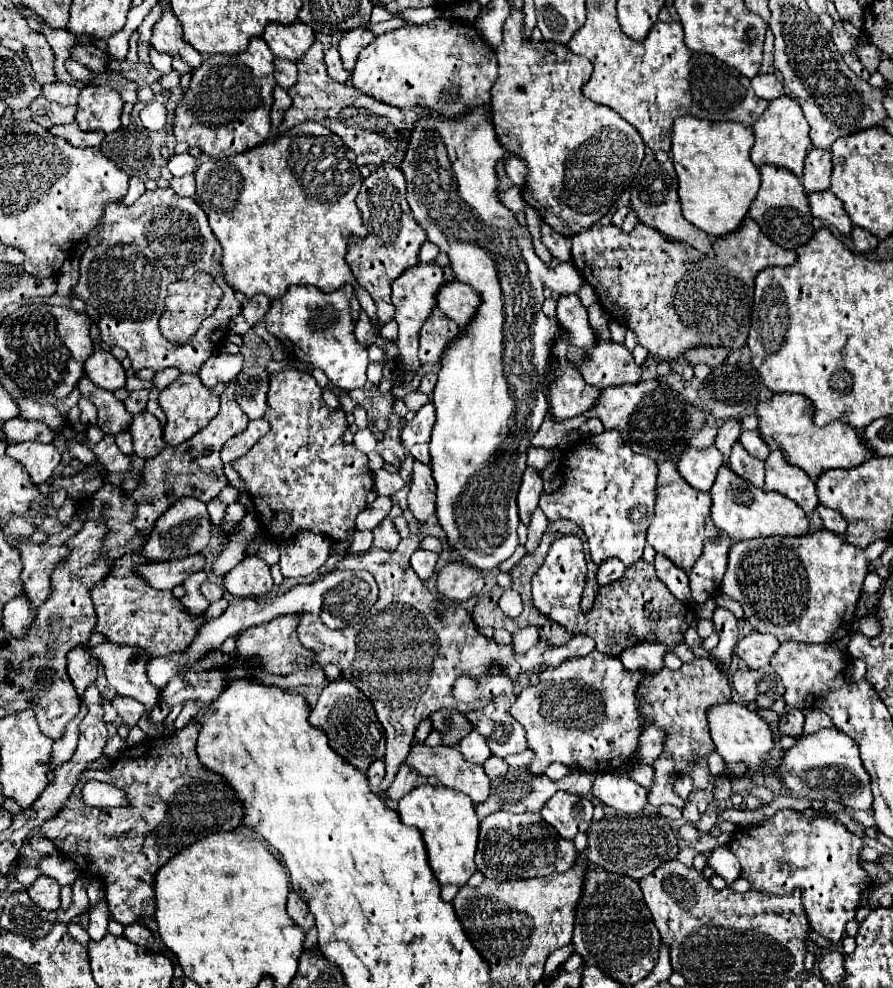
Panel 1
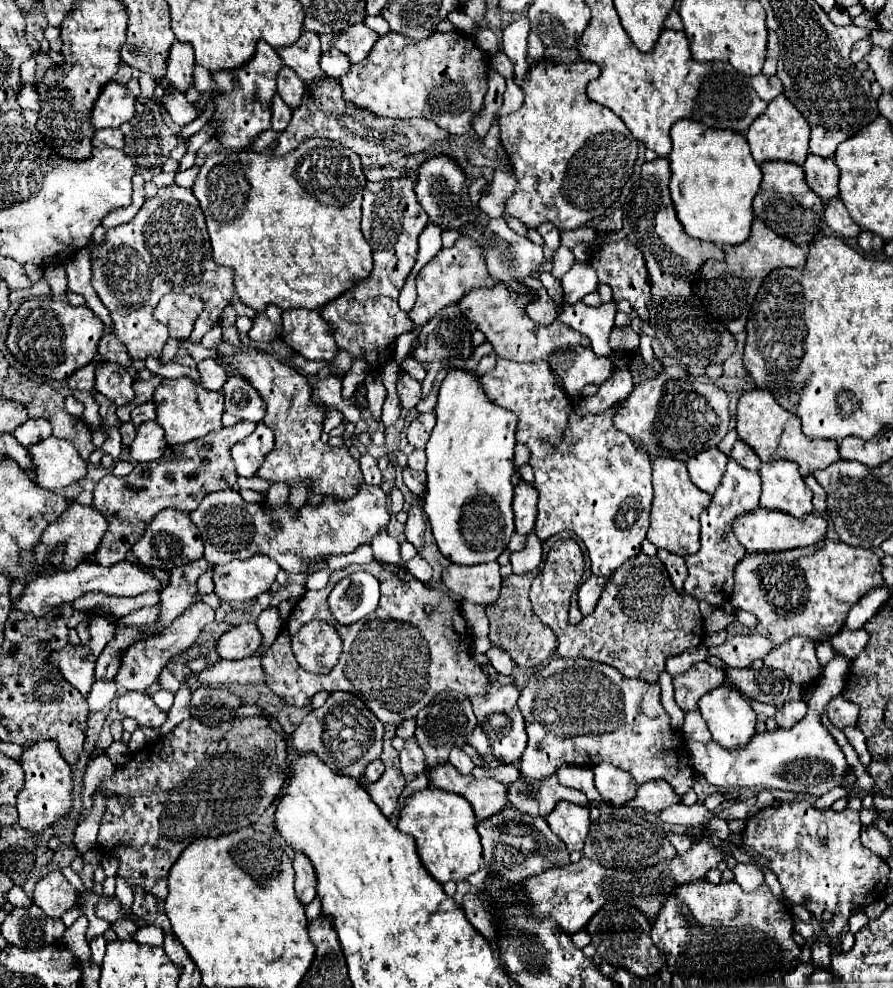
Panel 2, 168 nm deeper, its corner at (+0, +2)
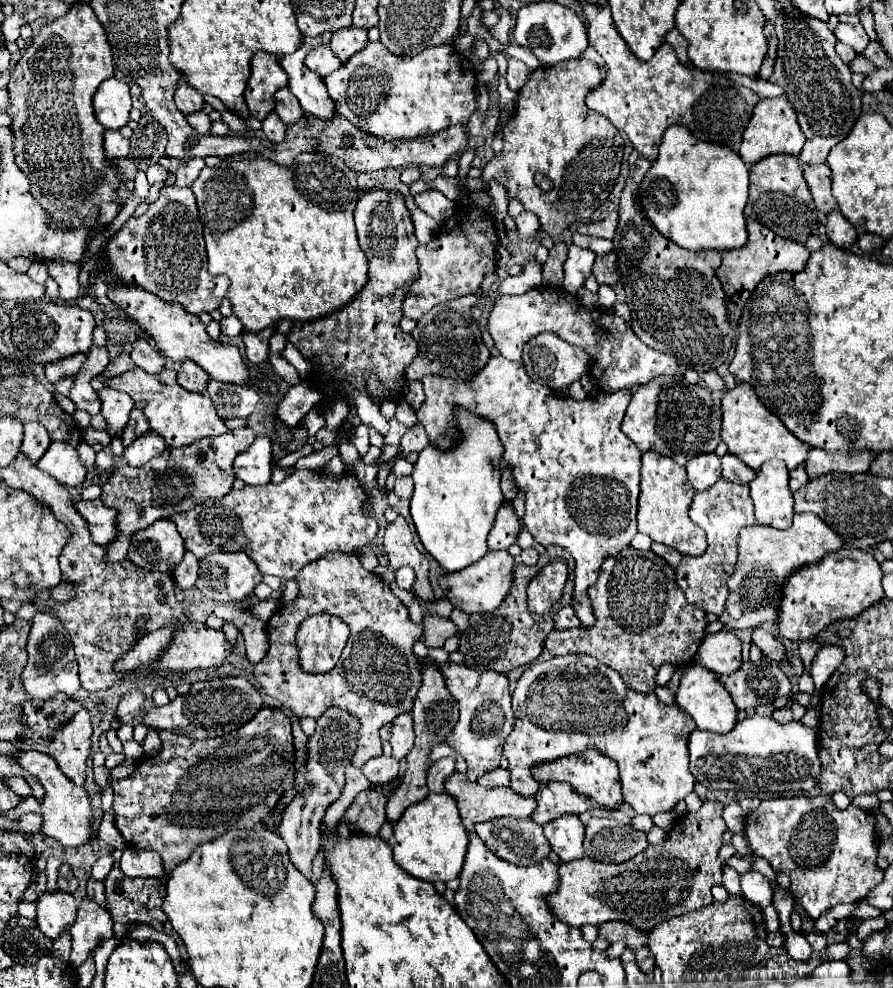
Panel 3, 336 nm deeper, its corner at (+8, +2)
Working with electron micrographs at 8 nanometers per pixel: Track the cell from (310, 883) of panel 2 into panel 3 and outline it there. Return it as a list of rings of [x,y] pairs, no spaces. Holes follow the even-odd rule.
[[[328,708],[322,718],[316,720],[316,732],[308,738],[306,742],[306,786],[304,790],[298,792],[298,796],[286,806],[284,810],[284,818],[280,822],[280,836],[284,838],[286,846],[288,846],[288,854],[290,854],[290,862],[294,862],[294,866],[304,874],[304,876],[312,876],[312,860],[318,854],[318,840],[320,840],[320,820],[324,818],[326,808],[338,800],[340,790],[344,786],[344,768],[350,766],[352,754],[354,754],[354,746],[352,742],[356,742],[358,738],[358,720],[354,720],[354,716],[350,716],[348,712],[342,712],[342,708]]]

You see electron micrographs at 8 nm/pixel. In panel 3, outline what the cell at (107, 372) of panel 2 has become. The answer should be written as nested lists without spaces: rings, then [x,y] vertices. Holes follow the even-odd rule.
[[[100,388],[98,396],[102,400],[102,416],[108,422],[108,434],[116,436],[122,432],[122,428],[128,422],[128,414],[134,408],[130,396],[126,396],[126,392],[118,392],[114,388]]]

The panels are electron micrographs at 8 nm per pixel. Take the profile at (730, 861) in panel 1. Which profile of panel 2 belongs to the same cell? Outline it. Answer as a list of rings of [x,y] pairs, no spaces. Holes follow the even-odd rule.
[[[738,864],[734,868],[734,880],[740,884],[744,892],[752,892],[760,884],[764,884],[764,872],[754,864]]]

